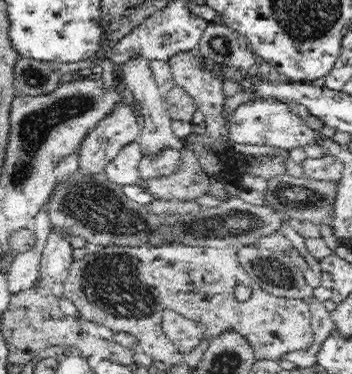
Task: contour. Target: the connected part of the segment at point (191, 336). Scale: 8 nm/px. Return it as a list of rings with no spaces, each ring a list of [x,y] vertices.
[[[164,310],[161,328],[165,337],[183,354],[193,350],[205,336],[205,325],[171,310]]]

